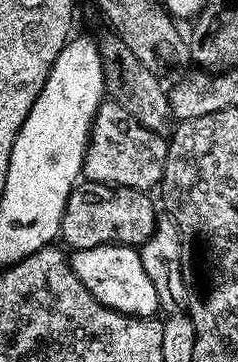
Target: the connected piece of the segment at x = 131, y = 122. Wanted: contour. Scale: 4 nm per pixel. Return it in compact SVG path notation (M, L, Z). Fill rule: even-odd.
M107 98L100 104L91 123L82 179L98 184L116 184L118 188L158 189L163 183L166 157L167 140L160 133L139 125L124 107Z

